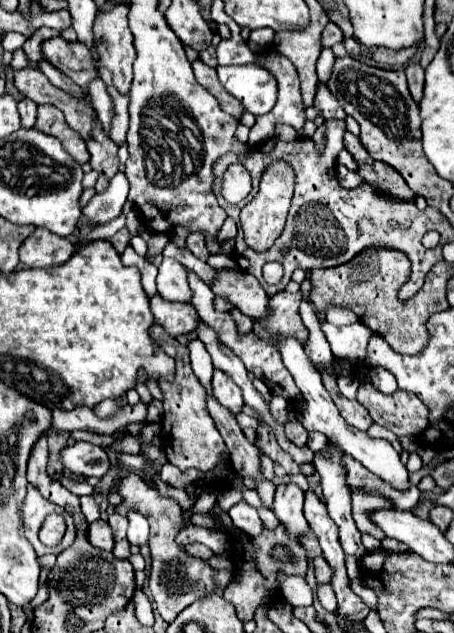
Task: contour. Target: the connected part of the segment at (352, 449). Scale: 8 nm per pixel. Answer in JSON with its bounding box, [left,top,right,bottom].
[274,335,410,491]

